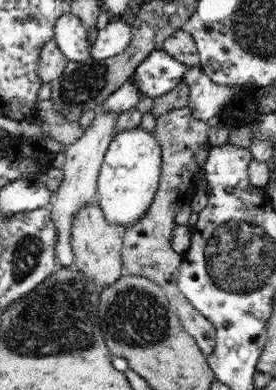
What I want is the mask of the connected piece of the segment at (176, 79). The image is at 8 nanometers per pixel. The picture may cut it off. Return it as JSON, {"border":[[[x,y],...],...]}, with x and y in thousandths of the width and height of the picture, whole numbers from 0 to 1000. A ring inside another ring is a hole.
{"border":[[[598,126],[547,138],[496,169],[475,208],[514,241],[514,251],[583,251],[663,208],[681,169],[634,154]]]}

